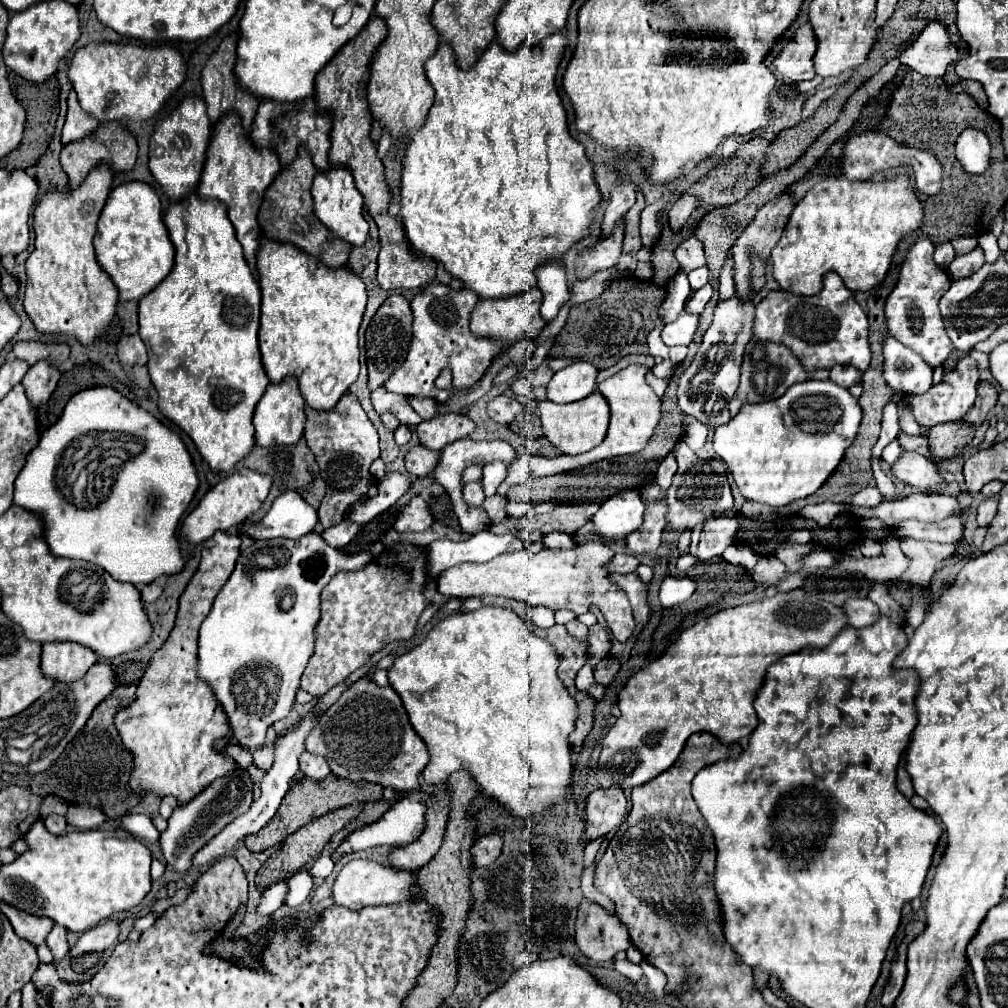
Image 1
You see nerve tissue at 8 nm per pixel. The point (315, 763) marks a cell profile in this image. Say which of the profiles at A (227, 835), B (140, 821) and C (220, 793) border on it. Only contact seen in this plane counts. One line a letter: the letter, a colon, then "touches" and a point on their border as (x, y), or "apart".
A: touches (298, 759)
B: apart
C: apart

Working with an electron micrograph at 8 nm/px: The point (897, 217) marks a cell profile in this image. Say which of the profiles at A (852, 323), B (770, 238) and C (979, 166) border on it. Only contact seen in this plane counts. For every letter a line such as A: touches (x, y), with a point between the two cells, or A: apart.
A: touches (821, 285)
B: touches (781, 235)
C: apart

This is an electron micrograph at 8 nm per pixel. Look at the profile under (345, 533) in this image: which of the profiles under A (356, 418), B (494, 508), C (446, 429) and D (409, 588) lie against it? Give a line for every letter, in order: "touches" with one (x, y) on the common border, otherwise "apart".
A: touches (335, 525)
B: apart
C: apart
D: apart

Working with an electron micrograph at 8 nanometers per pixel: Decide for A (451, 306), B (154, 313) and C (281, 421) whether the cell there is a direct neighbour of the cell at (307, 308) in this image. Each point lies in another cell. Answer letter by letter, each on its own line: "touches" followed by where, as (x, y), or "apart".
A: apart
B: touches (258, 334)
C: touches (297, 384)

